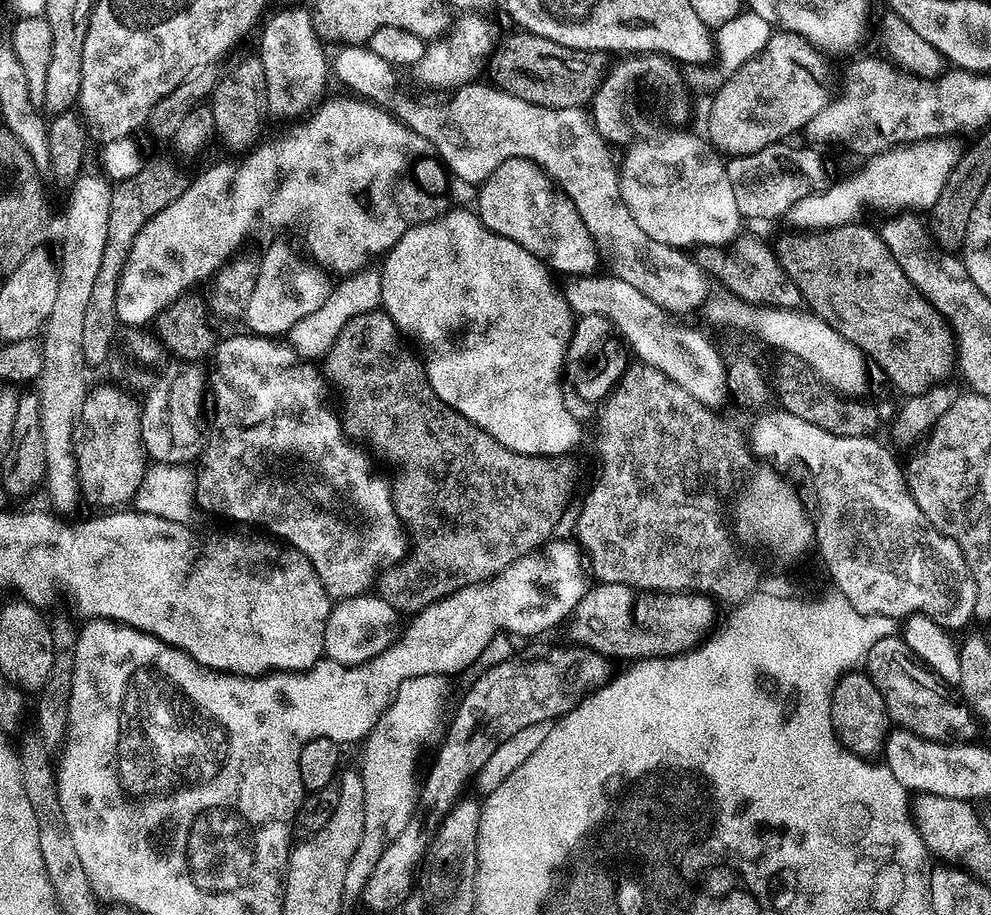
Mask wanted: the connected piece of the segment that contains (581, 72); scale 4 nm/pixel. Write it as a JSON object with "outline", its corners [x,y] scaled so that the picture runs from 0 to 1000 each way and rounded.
{"outline":[[[526,34],[524,38],[509,54],[504,54],[506,57],[498,87],[505,96],[543,116],[589,118],[596,115],[616,79],[615,58],[567,50],[563,46],[555,46],[555,42],[541,39],[538,35]]]}

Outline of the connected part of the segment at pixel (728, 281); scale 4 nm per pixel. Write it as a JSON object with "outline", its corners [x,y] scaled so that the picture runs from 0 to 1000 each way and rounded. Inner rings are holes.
{"outline":[[[748,256],[732,269],[705,268],[701,272],[700,283],[711,299],[730,318],[739,320],[747,328],[766,330],[773,337],[806,338],[808,336],[809,325],[805,313],[788,291],[780,268],[766,262],[763,258]]]}

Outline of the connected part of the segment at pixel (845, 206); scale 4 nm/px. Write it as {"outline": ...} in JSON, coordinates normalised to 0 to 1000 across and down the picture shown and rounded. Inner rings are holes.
{"outline":[[[961,151],[924,153],[920,157],[907,157],[904,162],[888,166],[884,170],[875,172],[871,176],[872,185],[865,192],[860,192],[857,197],[850,198],[849,201],[841,200],[835,208],[826,211],[825,219],[828,219],[831,223],[823,223],[819,227],[819,245],[823,248],[820,250],[831,251],[837,247],[859,245],[867,237],[864,235],[871,230],[872,223],[876,227],[881,227],[884,232],[902,232],[900,234],[912,234],[917,230],[928,230],[924,227],[938,230],[942,225],[942,221],[947,221],[963,181],[968,177],[971,169],[971,162],[968,162],[964,157],[965,155]]]}

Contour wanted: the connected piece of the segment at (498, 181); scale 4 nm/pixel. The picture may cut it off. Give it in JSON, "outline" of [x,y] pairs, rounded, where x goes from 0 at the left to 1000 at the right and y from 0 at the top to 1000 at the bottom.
{"outline":[[[529,172],[515,173],[485,200],[478,220],[484,242],[494,251],[523,264],[535,278],[570,303],[595,302],[605,289],[606,272],[587,240],[580,221],[544,179]]]}

